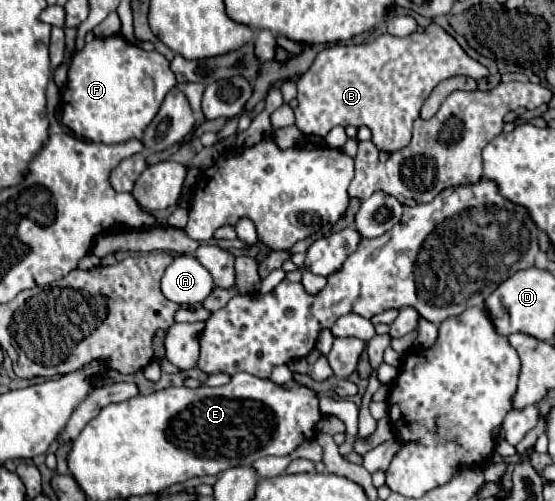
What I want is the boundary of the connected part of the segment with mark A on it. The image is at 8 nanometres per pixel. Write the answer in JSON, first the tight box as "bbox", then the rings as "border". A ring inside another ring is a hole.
{"bbox":[161,254,213,304],"border":[[[181,254],[165,270],[161,280],[163,296],[177,304],[203,302],[213,290],[213,278],[195,256]]]}

